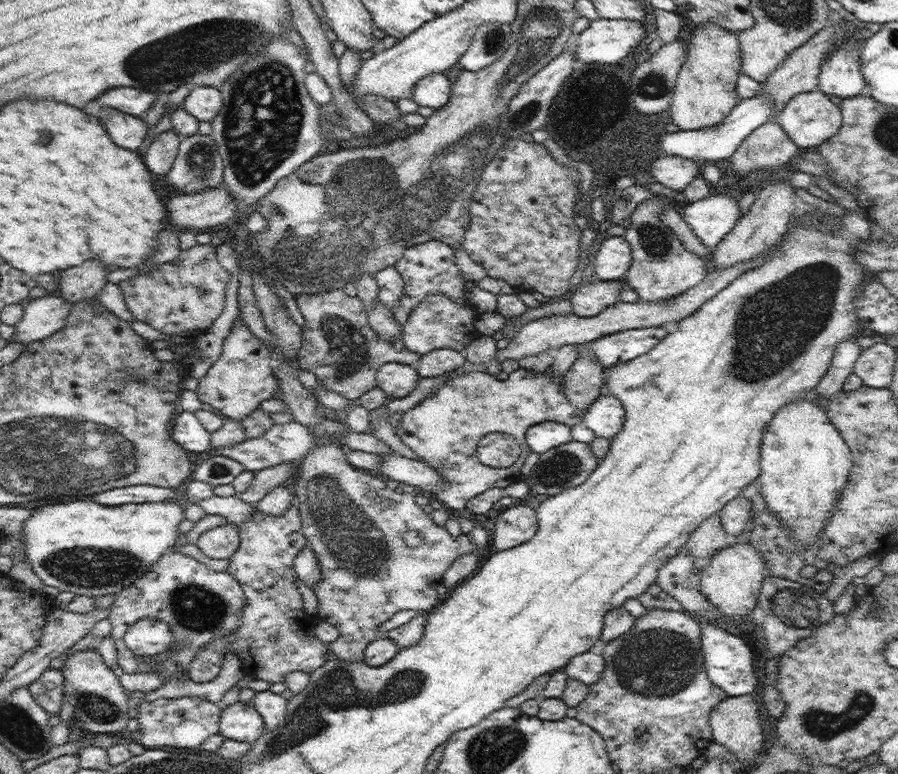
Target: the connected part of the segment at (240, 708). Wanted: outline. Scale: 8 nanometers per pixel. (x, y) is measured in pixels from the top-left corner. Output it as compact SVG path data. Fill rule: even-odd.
M236 702L232 706L228 706L225 710L221 710L222 715L220 715L220 732L232 740L238 740L238 742L247 742L252 744L255 740L260 738L260 735L266 731L265 722L261 718L261 715L252 706L244 704L242 702Z

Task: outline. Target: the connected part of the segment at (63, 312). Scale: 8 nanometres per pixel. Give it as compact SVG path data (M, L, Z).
M44 296L29 299L23 309L21 319L14 324L16 336L10 343L22 343L28 346L31 342L45 340L56 331L64 328L73 304L60 296Z

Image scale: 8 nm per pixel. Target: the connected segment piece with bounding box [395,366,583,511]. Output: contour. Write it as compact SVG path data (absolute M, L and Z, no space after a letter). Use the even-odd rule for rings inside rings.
M518 367L508 379L498 379L483 369L479 371L464 372L445 380L437 387L434 394L427 396L420 404L402 415L400 425L395 428L395 434L401 439L407 450L414 451L422 461L435 468L443 476L443 486L439 490L424 490L424 494L433 496L445 508L450 510L466 509L468 501L478 494L482 494L488 488L506 488L514 482L522 479L521 468L531 448L526 443L527 430L533 425L544 421L558 421L567 424L569 427L580 423L583 414L574 408L573 403L563 394L562 381L547 373L534 372L524 367ZM492 432L504 432L510 434L521 446L519 459L508 468L492 469L485 468L479 461L477 446L482 438Z

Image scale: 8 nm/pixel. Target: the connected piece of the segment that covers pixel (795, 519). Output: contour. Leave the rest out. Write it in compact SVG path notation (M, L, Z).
M806 399L791 400L766 427L760 456L761 473L755 483L766 506L790 528L797 544L817 542L833 516L853 464L850 447L830 422L826 407Z

